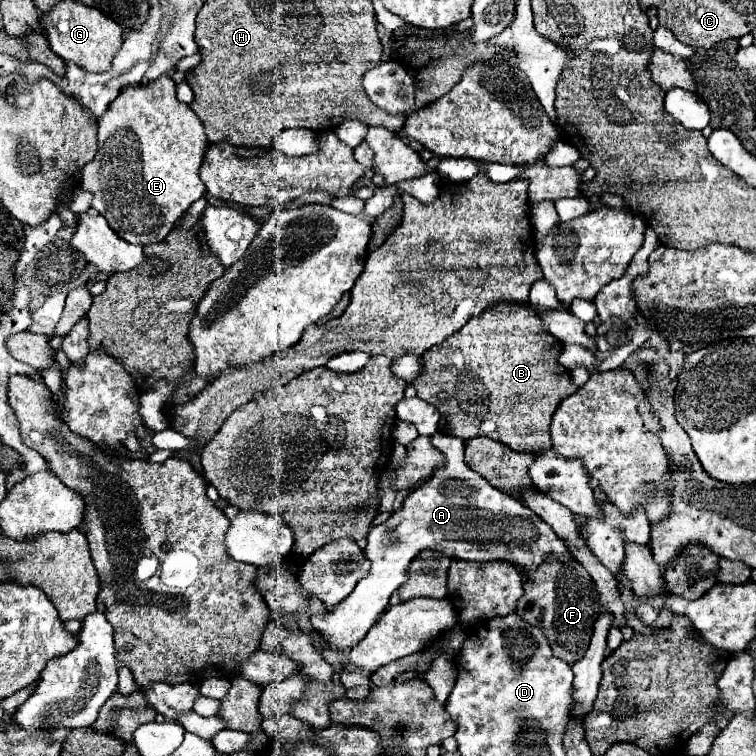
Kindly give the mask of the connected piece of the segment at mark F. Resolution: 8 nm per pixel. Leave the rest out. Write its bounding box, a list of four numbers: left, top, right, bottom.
[516,554,602,664]

